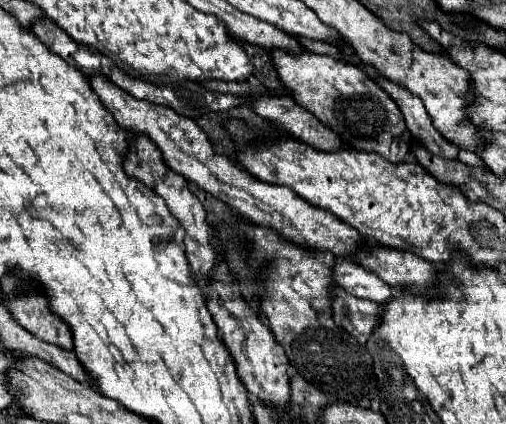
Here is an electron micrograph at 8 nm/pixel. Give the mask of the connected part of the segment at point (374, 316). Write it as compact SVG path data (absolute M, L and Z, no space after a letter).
M343 289L337 293L337 301L333 301L333 317L337 317L337 325L353 333L353 337L357 337L361 343L365 343L369 335L381 325L383 309L385 303L357 299Z

